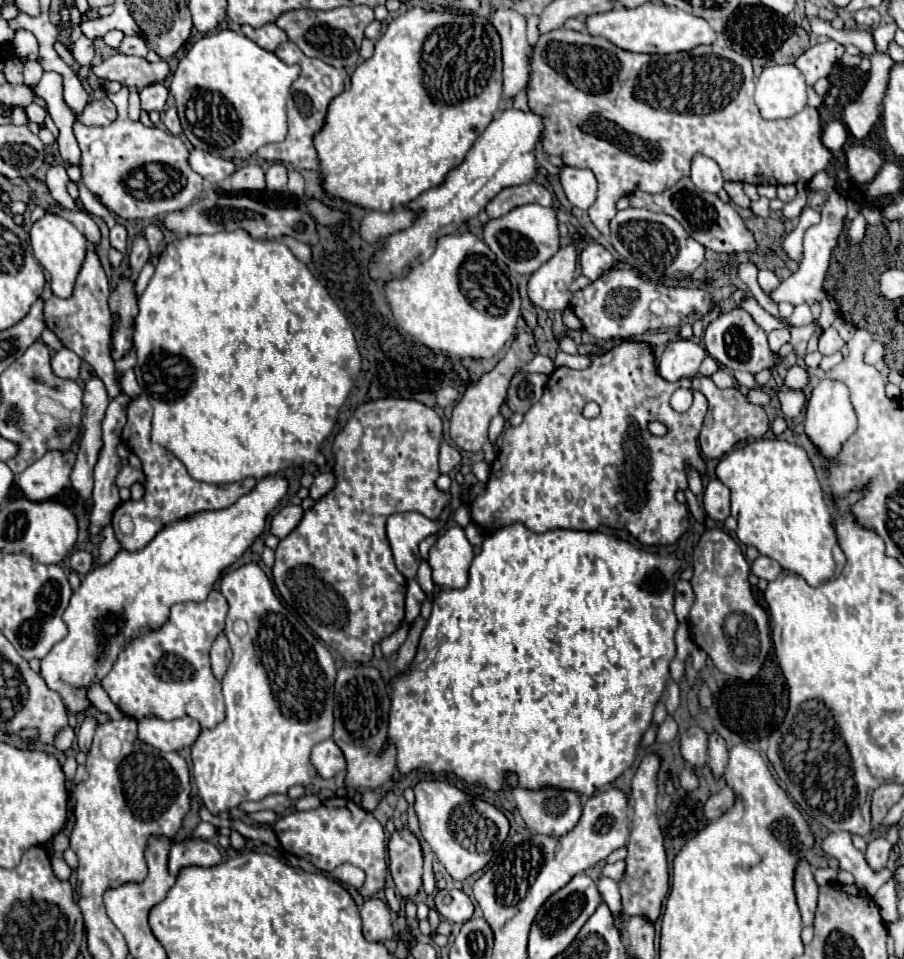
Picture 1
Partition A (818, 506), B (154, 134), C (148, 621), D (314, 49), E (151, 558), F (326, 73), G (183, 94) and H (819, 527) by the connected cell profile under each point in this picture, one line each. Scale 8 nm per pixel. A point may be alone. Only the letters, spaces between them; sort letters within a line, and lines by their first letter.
A H
B
C E
D
F
G

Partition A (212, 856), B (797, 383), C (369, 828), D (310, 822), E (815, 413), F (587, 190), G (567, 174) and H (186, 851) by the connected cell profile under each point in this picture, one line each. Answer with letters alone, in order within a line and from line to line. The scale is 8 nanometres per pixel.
A H
B
C D
E
F G

